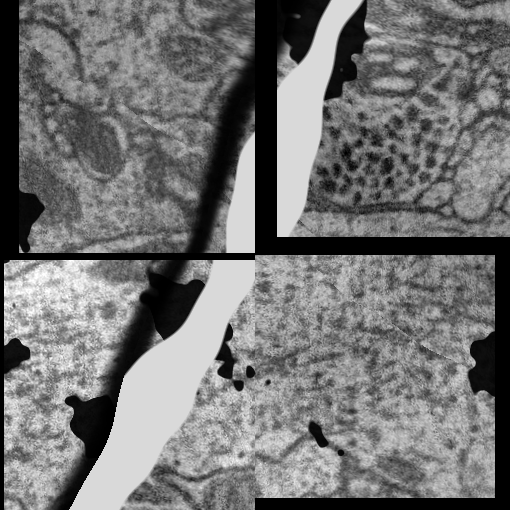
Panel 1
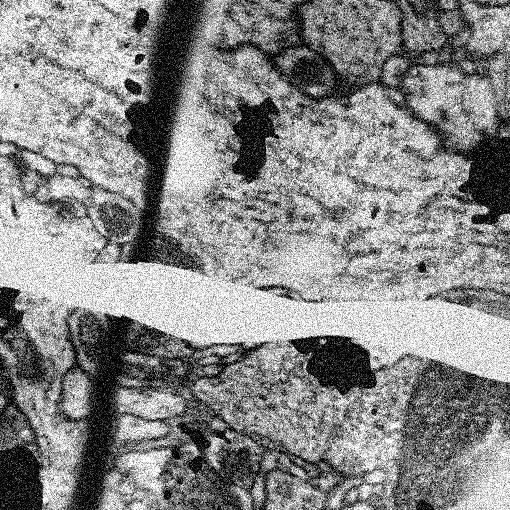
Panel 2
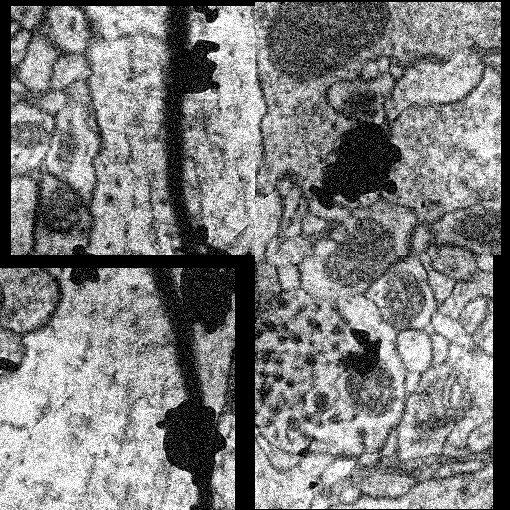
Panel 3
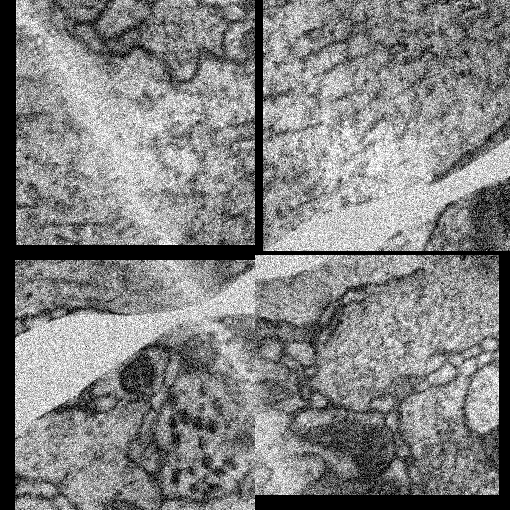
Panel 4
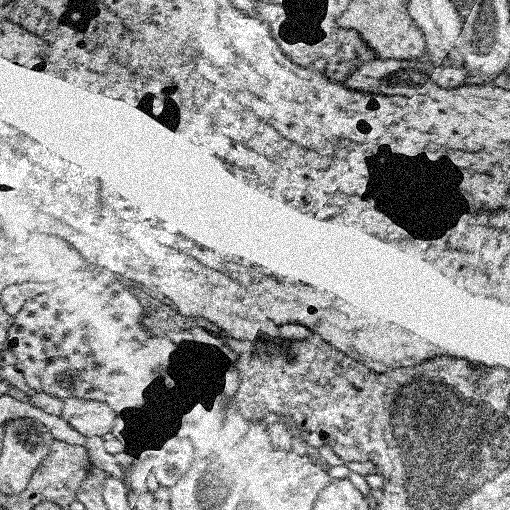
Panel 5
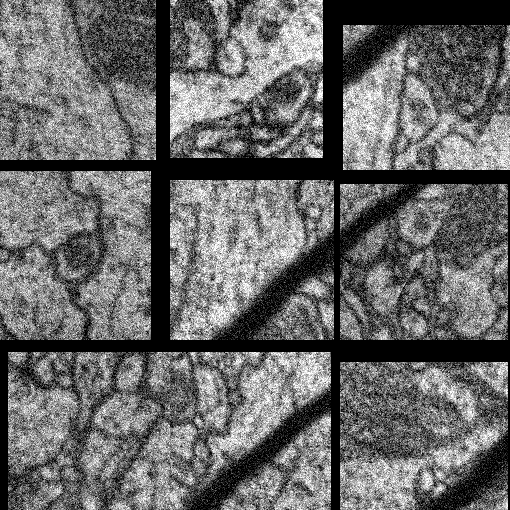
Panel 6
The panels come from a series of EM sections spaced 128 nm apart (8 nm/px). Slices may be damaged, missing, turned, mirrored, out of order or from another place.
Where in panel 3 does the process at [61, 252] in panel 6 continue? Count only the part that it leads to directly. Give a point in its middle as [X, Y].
[75, 146]

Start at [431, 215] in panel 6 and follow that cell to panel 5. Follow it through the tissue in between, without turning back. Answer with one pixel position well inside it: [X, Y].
[210, 491]

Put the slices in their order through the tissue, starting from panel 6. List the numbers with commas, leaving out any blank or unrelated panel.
6, 2, 4, 5, 3, 1

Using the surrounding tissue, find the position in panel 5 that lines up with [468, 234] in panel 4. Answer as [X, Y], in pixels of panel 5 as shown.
[415, 401]

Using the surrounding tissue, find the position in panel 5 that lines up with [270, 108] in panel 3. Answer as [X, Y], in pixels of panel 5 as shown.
[381, 363]

